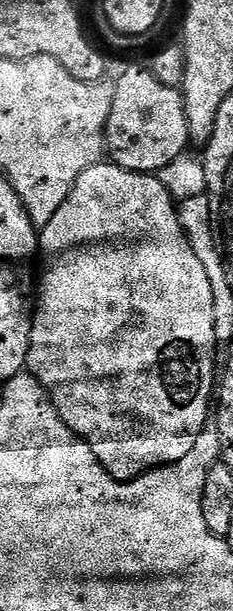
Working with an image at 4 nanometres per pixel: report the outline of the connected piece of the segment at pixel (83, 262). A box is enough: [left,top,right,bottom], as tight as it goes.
[26,160,217,482]

